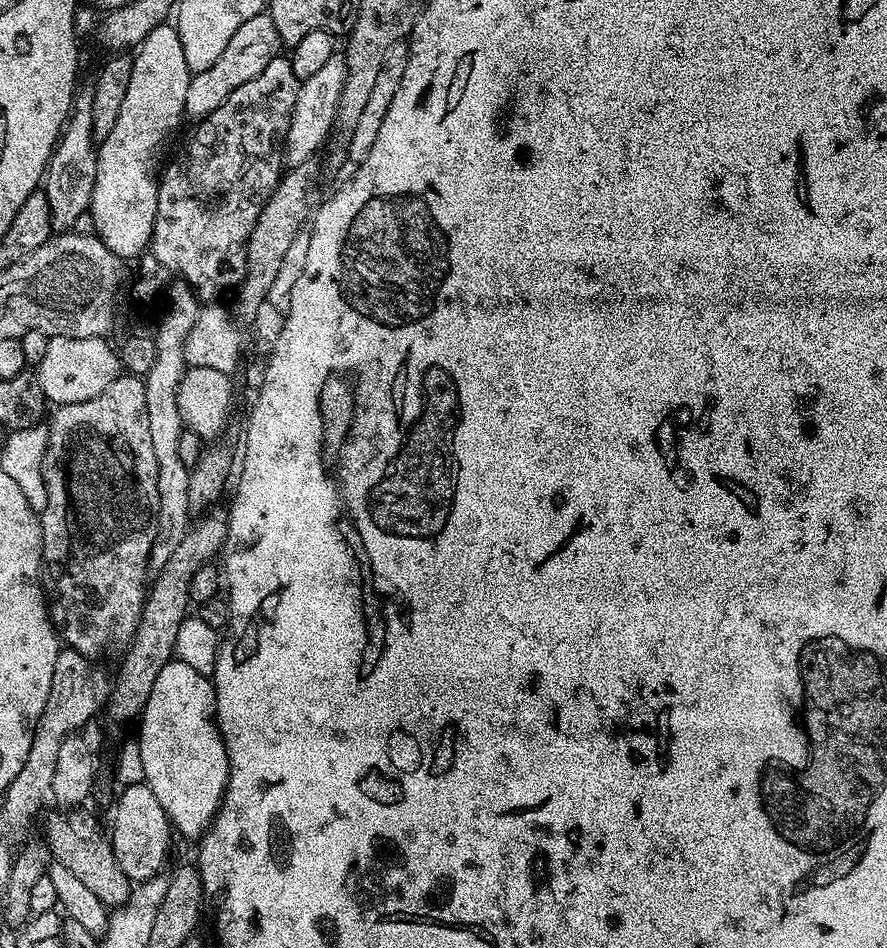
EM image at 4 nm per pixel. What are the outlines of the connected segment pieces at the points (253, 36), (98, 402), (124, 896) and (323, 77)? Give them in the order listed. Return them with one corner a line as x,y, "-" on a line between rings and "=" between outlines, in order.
267,11
242,22
242,26
238,26
238,31
234,33
234,38
230,38
226,50
222,50
218,62
214,62
214,66
209,66
206,70
195,73
189,79
184,103
185,113
189,117
197,116
196,118
209,116
214,110
218,110
218,106
222,106
222,102
226,102
226,98
230,98
230,94
234,94
234,90
238,90
238,86
250,82
250,78
258,78
258,74
262,74
262,70
266,70
266,65
274,57
281,55
281,52
278,30
274,30
274,22
=
121,374
113,383
102,390
96,398
89,398
73,404
62,404
47,421
48,445
42,458
42,478
46,482
46,506
39,513
42,530
42,587
46,593
48,615
52,617
52,627
61,641
78,654
89,658
100,658
107,648
123,649
132,640
142,614
146,595
146,581
149,579
148,555
156,537
158,518
158,462
154,459
154,445
150,443
150,425
146,419
146,390
139,376
=
84,810
56,811
60,812
52,812
44,820
43,839
48,845
51,859
66,866
67,870
99,898
107,909
120,907
128,901
134,884
128,879
122,866
118,866
118,858
114,858
111,839
96,829
95,822
84,813
=
337,54
328,59
313,76
300,81
290,126
284,139
284,162
288,168
313,159
325,147
334,128
339,95
343,92
346,76
347,66
344,63
343,55

